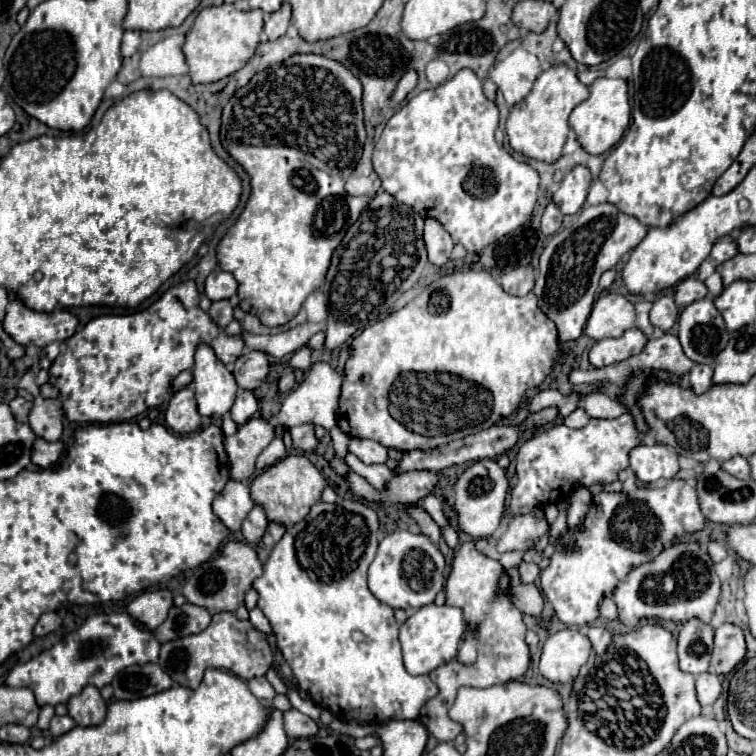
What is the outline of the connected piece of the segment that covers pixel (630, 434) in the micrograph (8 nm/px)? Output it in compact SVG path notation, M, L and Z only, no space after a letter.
M630 414L614 420L592 418L584 428L572 430L556 424L550 430L536 432L526 440L516 454L516 486L510 492L508 510L512 514L530 514L536 506L564 502L578 486L592 486L596 482L614 482L618 472L628 468L630 448L642 444L642 436Z

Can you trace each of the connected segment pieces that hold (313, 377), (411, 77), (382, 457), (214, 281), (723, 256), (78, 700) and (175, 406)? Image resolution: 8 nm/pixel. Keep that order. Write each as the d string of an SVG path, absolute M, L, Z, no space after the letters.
M316 362L312 366L312 370L308 372L308 376L304 378L304 382L284 398L280 412L276 414L278 422L284 424L286 428L292 428L296 424L318 424L324 426L326 430L334 428L338 424L336 416L338 416L338 398L340 398L340 388L344 382L344 374L338 372L334 366L330 366L328 362Z
M410 70L410 72L406 72L404 76L402 76L402 80L398 82L398 88L396 88L396 92L394 92L394 96L392 96L392 102L394 104L398 104L398 102L402 102L404 98L406 98L406 94L416 86L416 82L418 82L418 74L414 72L414 70Z
M352 438L350 452L356 454L364 464L384 464L388 460L388 450L374 440Z
M214 270L208 278L206 278L206 296L212 302L218 300L228 300L230 296L234 296L238 290L238 282L230 272L224 270Z
M730 235L723 236L715 242L708 262L710 262L712 266L718 266L724 261L734 257L737 253L738 248L735 239Z
M86 686L68 700L68 714L78 726L98 726L106 718L106 702L94 686Z
M190 386L178 390L172 396L166 410L166 424L178 434L188 434L200 428L200 414Z

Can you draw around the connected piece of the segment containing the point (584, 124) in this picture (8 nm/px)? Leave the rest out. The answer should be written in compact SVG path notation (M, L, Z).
M598 78L590 86L590 96L578 104L570 114L570 128L576 132L580 146L594 156L610 150L624 134L630 122L630 104L628 104L628 84L620 78Z

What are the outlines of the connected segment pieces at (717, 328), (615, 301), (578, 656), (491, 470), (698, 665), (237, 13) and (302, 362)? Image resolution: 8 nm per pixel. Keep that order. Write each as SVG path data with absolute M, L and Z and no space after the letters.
M710 298L696 300L696 302L692 302L690 306L686 306L682 310L680 320L678 320L678 340L682 344L684 354L692 362L696 362L696 364L714 364L716 356L726 348L728 338L730 338L730 334L724 326L724 320L722 320L720 312L714 308Z
M602 292L586 322L584 334L592 340L618 338L628 328L634 328L634 322L636 312L626 296L614 292Z
M560 630L542 648L540 674L552 684L572 682L590 658L592 644L578 630Z
M478 460L468 466L454 484L454 504L452 508L458 514L458 528L474 538L492 536L498 528L498 522L504 514L504 500L508 492L508 478L496 460Z
M696 618L684 622L678 636L680 670L688 674L706 672L712 658L712 644L714 644L714 630L708 624Z
M220 4L204 8L186 36L184 54L190 66L190 78L194 84L210 84L238 72L252 56L260 42L262 12L260 10L238 10L234 4Z
M304 346L298 352L294 352L292 358L290 358L290 362L288 362L288 366L292 370L308 370L310 368L310 348Z

